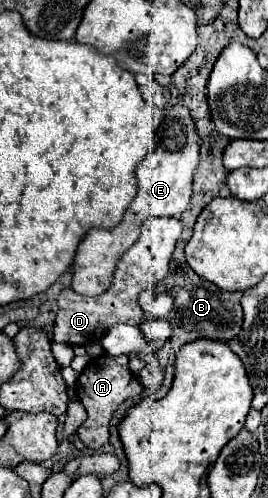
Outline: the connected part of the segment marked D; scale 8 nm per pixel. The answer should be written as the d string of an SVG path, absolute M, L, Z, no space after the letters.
M150 217L142 223L140 239L120 257L112 285L102 295L88 297L88 295L78 295L72 289L62 290L57 300L58 313L56 313L54 341L68 345L90 345L90 343L98 343L114 323L140 325L142 307L138 303L138 297L142 291L158 285L168 275L170 257L180 233L182 233L182 223L176 217Z

